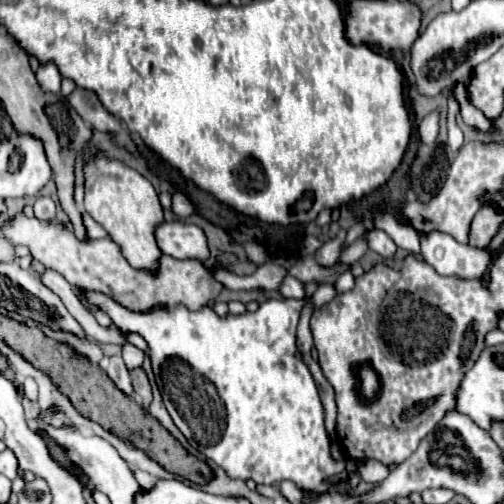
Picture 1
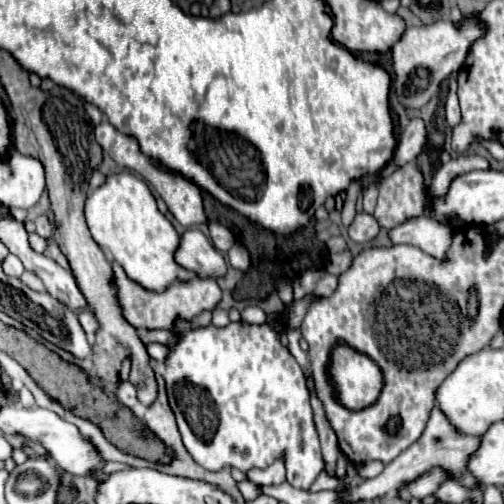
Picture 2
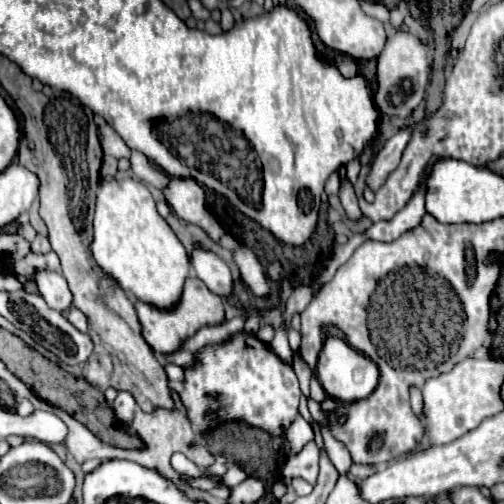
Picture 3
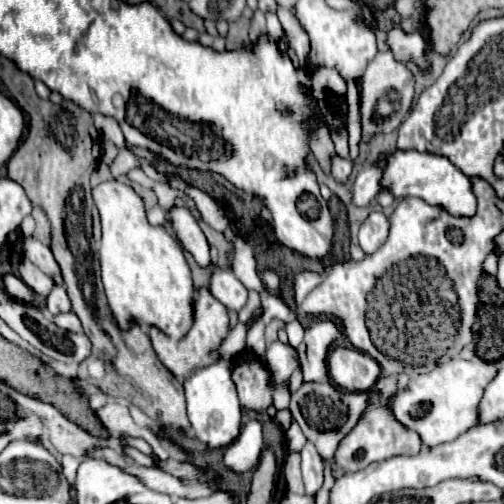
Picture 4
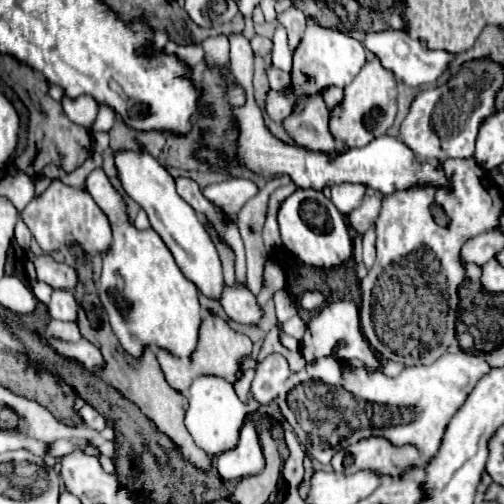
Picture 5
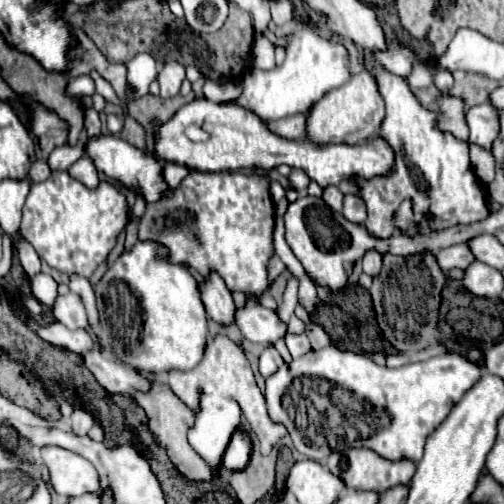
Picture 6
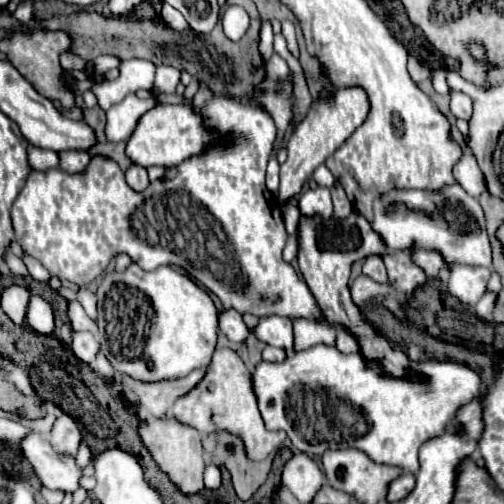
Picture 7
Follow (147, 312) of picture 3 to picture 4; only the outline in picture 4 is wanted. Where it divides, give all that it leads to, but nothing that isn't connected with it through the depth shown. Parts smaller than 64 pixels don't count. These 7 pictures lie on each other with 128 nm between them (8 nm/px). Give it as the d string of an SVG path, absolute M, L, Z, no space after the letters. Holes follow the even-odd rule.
M196 288L196 294L194 294L194 320L192 320L192 328L188 330L188 334L178 340L174 344L174 348L170 348L170 338L164 336L164 332L160 332L160 328L150 328L148 330L148 336L152 340L152 346L154 346L154 352L156 356L160 358L160 362L178 378L188 378L192 376L196 370L204 368L204 366L210 366L218 360L218 346L220 342L224 340L224 336L228 334L228 312L224 308L224 304L220 304L208 288Z

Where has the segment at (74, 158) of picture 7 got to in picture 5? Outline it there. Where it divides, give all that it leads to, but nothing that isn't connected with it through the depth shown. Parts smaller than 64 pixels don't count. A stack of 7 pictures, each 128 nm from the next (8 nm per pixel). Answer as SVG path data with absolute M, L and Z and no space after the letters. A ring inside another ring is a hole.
M102 168L88 176L88 194L110 220L114 234L114 240L104 254L98 294L102 306L108 310L110 324L122 348L132 356L140 356L144 346L158 346L174 356L188 358L196 348L200 328L200 302L196 286L184 276L184 272L180 272L180 266L156 230L138 230L128 220L126 200L110 184Z

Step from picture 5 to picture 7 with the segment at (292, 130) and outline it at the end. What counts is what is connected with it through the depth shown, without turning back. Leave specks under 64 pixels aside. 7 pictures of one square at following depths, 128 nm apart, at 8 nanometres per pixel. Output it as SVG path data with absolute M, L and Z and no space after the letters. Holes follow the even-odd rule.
M202 86L198 94L194 94L194 110L204 116L204 124L208 128L216 128L222 134L230 134L234 146L210 148L206 150L206 154L194 156L182 162L180 166L170 168L162 180L152 182L144 192L134 192L126 184L124 172L118 168L118 164L102 156L94 156L84 174L68 174L60 168L44 172L32 170L26 180L26 186L20 190L12 206L12 226L16 232L16 240L20 242L22 250L38 258L52 276L66 282L74 282L78 286L86 286L96 276L100 276L114 254L126 252L144 270L156 270L164 264L184 268L192 278L212 290L220 298L224 308L236 308L240 314L280 314L288 318L302 316L316 320L318 310L312 292L304 282L298 280L294 268L282 260L286 230L278 200L274 198L274 194L268 192L264 184L266 164L278 134L272 116L258 106L240 104L234 98L216 96L206 86ZM148 200L150 230L148 234L144 232L138 236L134 232L132 216Z

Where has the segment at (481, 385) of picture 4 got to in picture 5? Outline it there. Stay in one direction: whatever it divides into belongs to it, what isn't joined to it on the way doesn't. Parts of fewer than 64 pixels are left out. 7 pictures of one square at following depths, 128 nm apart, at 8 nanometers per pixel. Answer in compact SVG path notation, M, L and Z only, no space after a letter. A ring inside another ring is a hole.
M468 352L444 354L430 366L404 368L402 374L396 378L388 378L380 370L368 374L364 368L354 368L350 364L338 362L334 356L328 356L314 362L312 366L306 366L300 372L292 372L290 378L284 382L276 402L280 404L286 422L294 428L300 444L320 464L330 464L338 448L344 448L368 436L384 436L398 446L414 444L424 456L432 458L440 450L440 440L444 438L444 428L448 426L448 420L452 420L452 416L464 406L464 400L470 396L478 380L488 372L490 364L482 356L474 356Z

